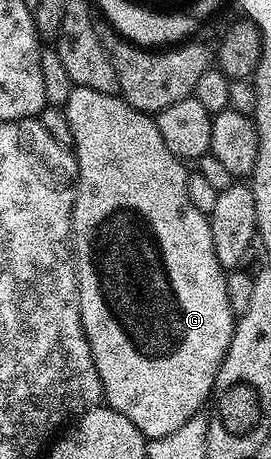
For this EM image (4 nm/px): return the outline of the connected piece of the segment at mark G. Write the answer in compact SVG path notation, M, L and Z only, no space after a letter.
M74 86L68 102L63 107L67 120L71 124L73 137L72 151L77 156L77 195L73 201L73 233L71 253L77 268L77 291L79 292L79 312L83 332L87 336L87 344L91 348L91 360L95 360L95 372L99 372L101 393L104 401L115 412L127 416L135 428L152 440L171 436L171 432L183 428L187 420L198 417L202 413L201 405L210 401L215 384L215 376L227 356L227 348L231 344L231 336L235 325L235 315L231 312L231 304L227 304L226 270L219 264L219 256L215 256L215 244L211 244L211 228L209 219L195 204L191 204L191 196L187 196L187 180L190 171L186 163L173 155L163 144L163 136L159 136L156 121L143 111L125 103L125 99L116 94L95 92L91 88Z

